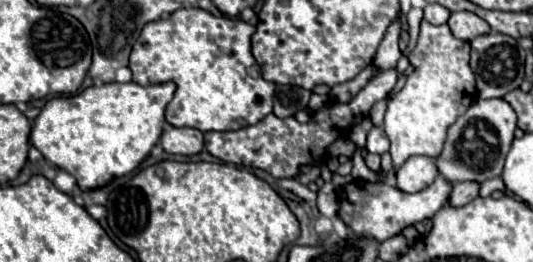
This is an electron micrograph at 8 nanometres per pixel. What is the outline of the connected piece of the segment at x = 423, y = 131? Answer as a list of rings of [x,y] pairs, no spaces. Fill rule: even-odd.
[[[421,22],[421,34],[409,60],[415,70],[409,74],[405,86],[391,98],[383,122],[383,130],[391,140],[389,154],[395,168],[415,154],[435,158],[443,148],[447,126],[453,124],[475,98],[475,74],[469,66],[469,42],[457,40],[447,24],[433,26]]]

